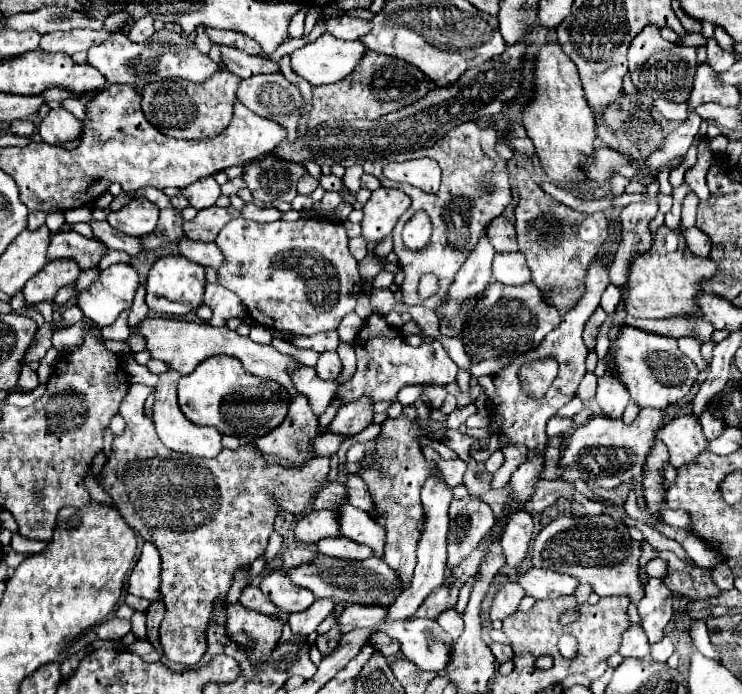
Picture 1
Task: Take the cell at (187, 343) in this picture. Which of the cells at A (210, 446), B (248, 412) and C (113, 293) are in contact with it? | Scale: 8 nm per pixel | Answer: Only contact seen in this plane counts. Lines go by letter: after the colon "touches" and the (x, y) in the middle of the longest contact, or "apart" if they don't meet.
A: touches (175, 370)
B: touches (243, 369)
C: apart

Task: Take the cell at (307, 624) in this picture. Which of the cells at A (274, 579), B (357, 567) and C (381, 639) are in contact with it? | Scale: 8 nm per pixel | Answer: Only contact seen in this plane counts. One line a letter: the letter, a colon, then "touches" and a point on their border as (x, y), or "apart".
A: touches (303, 609)
B: touches (329, 599)
C: apart

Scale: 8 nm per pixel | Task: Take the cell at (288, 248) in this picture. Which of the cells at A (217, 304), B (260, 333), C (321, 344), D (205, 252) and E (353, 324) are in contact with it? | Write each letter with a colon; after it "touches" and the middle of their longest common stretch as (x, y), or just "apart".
A: touches (236, 294)
B: touches (263, 325)
C: touches (314, 333)
D: touches (221, 253)
E: touches (342, 319)

